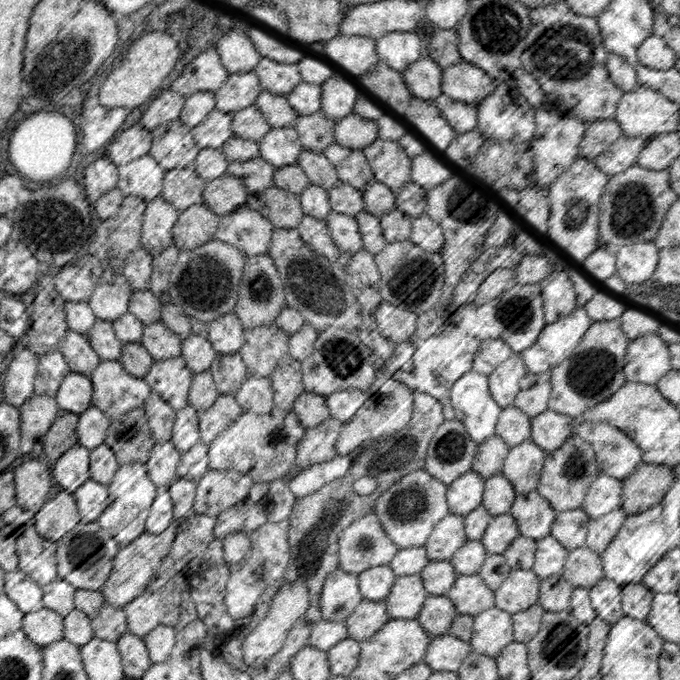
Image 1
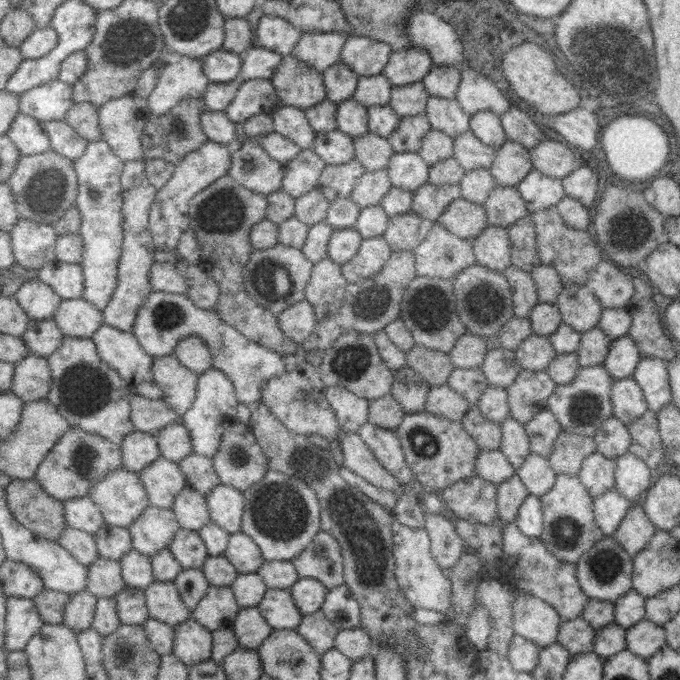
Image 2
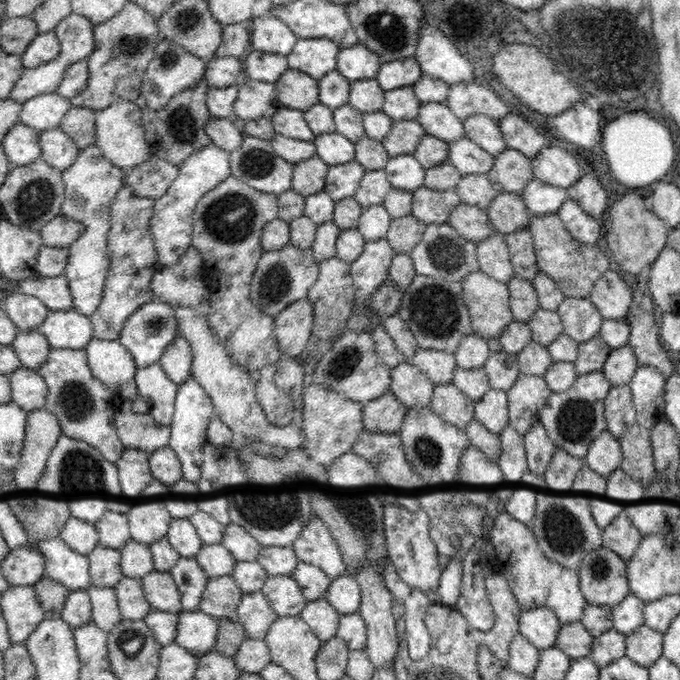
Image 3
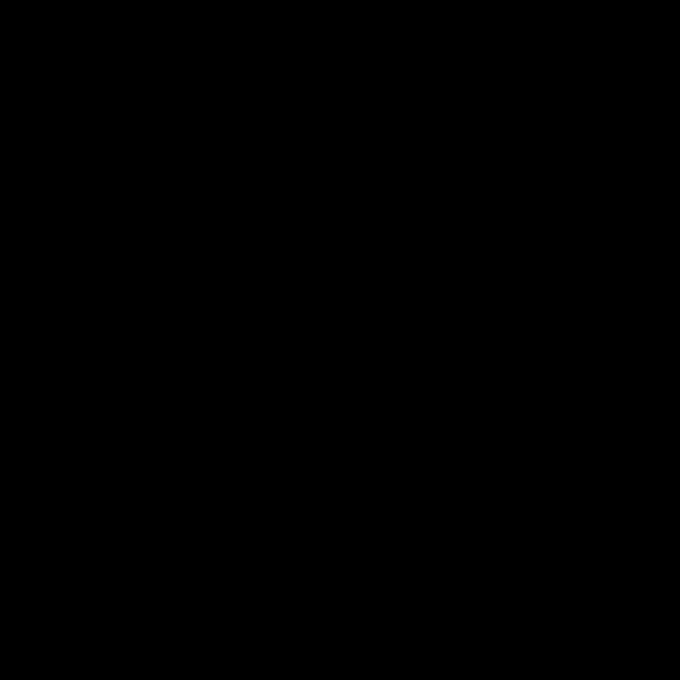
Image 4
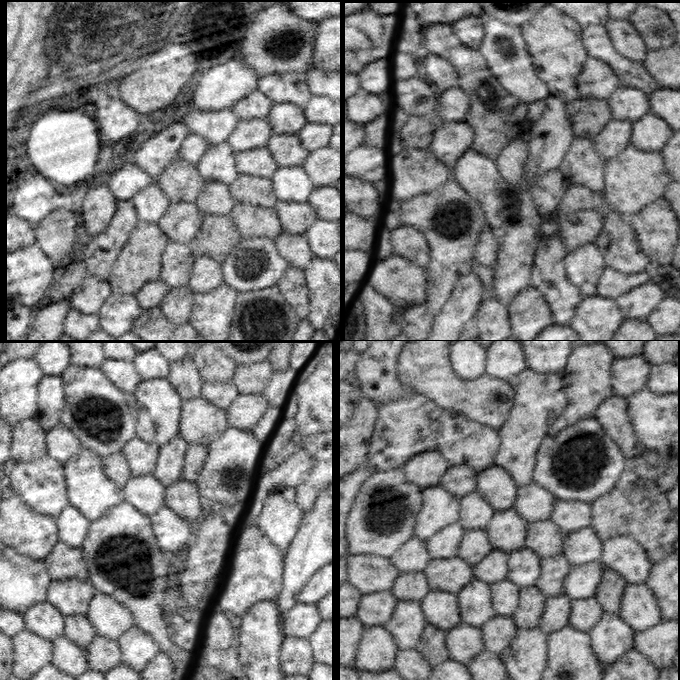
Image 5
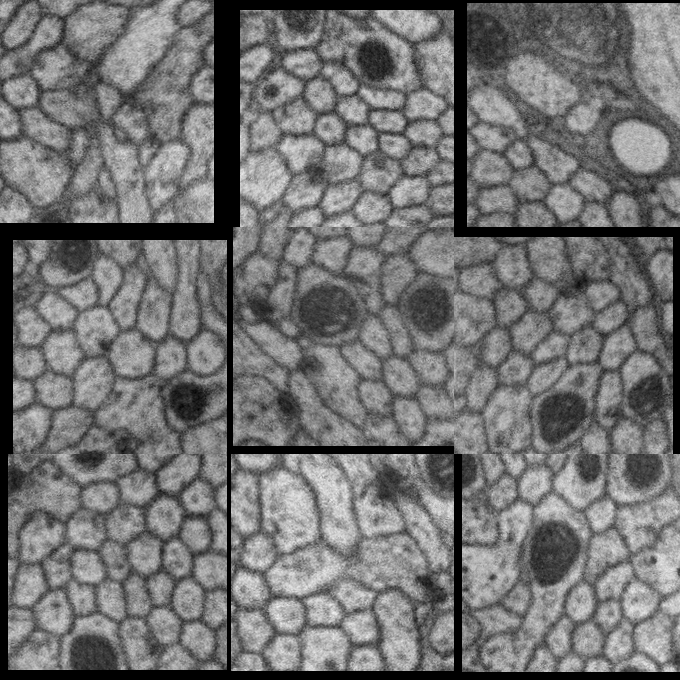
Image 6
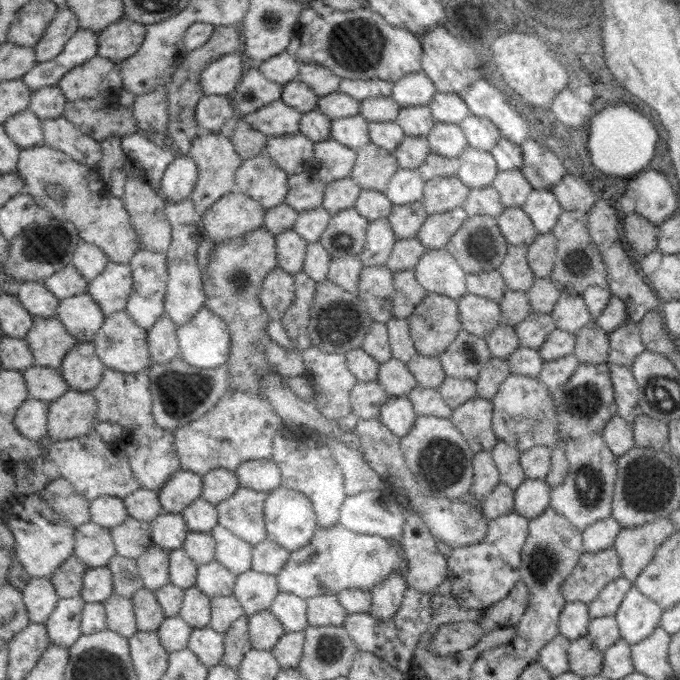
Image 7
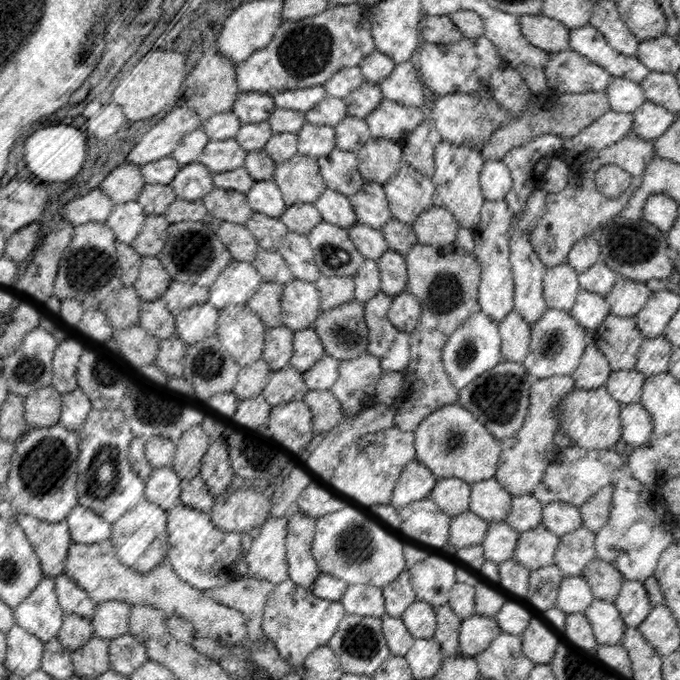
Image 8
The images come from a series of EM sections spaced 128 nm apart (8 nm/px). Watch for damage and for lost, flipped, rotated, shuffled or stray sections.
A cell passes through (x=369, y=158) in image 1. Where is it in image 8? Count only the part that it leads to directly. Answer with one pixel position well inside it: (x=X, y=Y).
(x=368, y=207)

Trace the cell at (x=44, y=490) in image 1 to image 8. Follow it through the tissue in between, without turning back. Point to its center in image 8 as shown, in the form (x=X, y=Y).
(x=52, y=540)

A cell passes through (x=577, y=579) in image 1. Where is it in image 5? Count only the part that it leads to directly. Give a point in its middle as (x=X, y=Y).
(x=548, y=583)

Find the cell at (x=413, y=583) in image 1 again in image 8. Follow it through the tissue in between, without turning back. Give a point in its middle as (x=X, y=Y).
(x=396, y=596)

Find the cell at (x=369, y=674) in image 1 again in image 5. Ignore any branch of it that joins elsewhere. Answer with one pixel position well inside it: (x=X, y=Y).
(x=376, y=652)

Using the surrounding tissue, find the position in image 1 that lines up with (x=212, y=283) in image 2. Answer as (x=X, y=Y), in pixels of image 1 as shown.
(x=476, y=282)

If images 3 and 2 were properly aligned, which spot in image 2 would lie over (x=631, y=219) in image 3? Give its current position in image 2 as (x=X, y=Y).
(x=625, y=211)

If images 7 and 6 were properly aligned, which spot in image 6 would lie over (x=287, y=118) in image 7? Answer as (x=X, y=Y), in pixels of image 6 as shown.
(x=304, y=117)

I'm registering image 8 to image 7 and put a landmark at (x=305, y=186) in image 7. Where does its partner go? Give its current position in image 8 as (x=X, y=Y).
(x=368, y=197)

